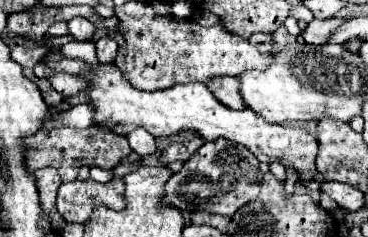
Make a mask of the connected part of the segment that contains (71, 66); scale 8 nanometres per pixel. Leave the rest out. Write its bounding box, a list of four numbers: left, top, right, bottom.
[41,47,319,181]

